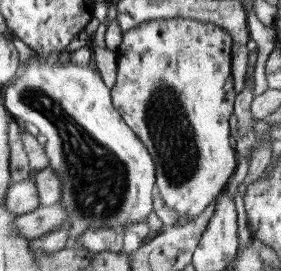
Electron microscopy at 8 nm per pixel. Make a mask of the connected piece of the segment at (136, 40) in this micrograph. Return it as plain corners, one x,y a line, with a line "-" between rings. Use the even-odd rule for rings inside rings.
172,17
172,19
156,19
144,21
144,24
136,25
136,28
122,34
122,44
114,54
117,58
117,79
111,89
111,101
115,109
124,118
124,121
132,128
132,131
140,138
154,159
155,187
164,199
168,207
174,208
179,215
194,220
208,205
214,205
217,197
226,190
227,184
233,178
238,164
238,154
230,145
230,115
235,105
234,81
232,77
232,47
233,42
222,27
210,22
203,22
186,17

